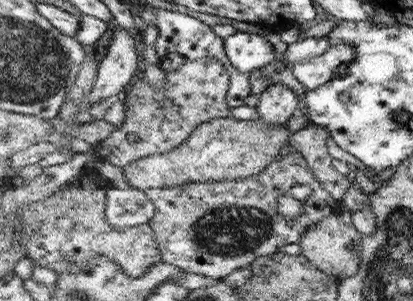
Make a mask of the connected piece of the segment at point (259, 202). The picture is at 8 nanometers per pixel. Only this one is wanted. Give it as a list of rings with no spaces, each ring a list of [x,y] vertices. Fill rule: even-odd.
[[[287,129],[284,133],[284,145],[280,139],[278,155],[272,157],[272,161],[266,165],[266,171],[261,171],[256,175],[218,182],[215,179],[198,183],[190,182],[182,186],[165,187],[164,189],[156,187],[146,191],[150,199],[157,205],[156,217],[150,224],[153,225],[159,239],[165,263],[180,267],[188,273],[224,281],[232,272],[246,268],[248,264],[254,264],[256,257],[262,258],[265,255],[275,254],[288,244],[298,243],[310,226],[320,219],[337,214],[334,213],[334,199],[330,193],[321,186],[320,181],[316,179],[302,155],[290,147],[290,143],[292,143],[288,139],[290,135],[293,135],[293,131]],[[300,184],[308,185],[312,189],[312,195],[304,200],[300,215],[296,215],[290,220],[283,218],[277,212],[279,198],[289,195],[292,187]]]

